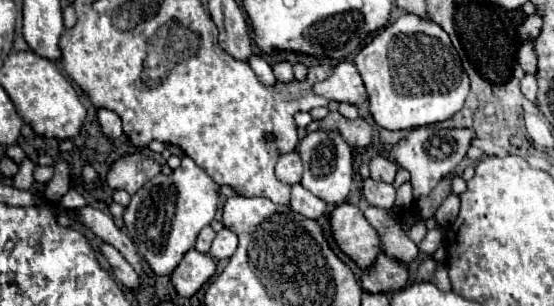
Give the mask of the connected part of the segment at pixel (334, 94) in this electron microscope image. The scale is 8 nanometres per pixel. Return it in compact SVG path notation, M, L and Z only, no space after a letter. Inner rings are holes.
M341 61L331 77L325 81L317 81L313 85L313 93L323 95L325 99L335 99L339 103L353 103L359 105L367 99L365 85L351 61Z

